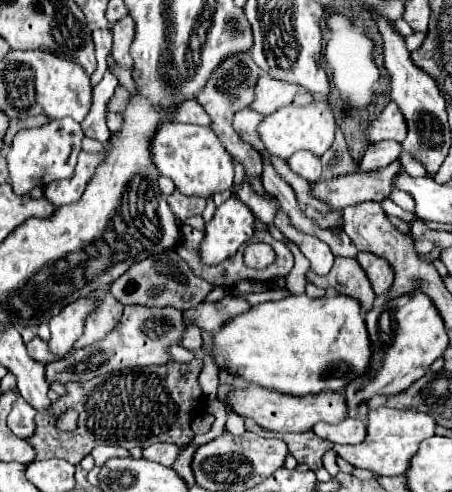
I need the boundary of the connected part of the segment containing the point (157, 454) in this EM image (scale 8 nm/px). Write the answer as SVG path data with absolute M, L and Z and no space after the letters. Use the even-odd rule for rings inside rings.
M154 444L154 446L148 446L144 450L144 456L148 460L172 466L174 460L176 460L176 456L178 456L178 452L180 452L180 446L174 446L174 444Z

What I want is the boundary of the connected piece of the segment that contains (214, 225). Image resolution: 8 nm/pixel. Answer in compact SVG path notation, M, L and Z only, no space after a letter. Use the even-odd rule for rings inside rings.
M236 196L218 206L214 218L206 224L204 240L200 246L202 262L214 266L230 258L244 242L252 238L256 230L256 218L250 208Z

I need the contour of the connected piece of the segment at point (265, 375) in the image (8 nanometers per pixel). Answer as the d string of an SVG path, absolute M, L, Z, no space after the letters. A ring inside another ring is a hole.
M346 294L310 298L288 296L274 302L264 302L252 306L246 314L232 318L220 332L214 334L214 358L218 368L226 368L242 376L248 384L264 386L292 396L318 394L322 390L342 390L346 382L366 374L370 368L370 336L366 334L364 314L360 312L360 302Z

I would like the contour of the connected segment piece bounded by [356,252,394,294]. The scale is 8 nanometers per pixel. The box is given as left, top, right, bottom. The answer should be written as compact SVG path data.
M358 252L356 260L368 274L374 292L386 294L394 282L394 272L390 270L390 262L386 262L384 258L374 258L374 254L366 254L366 252Z

